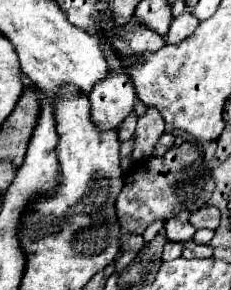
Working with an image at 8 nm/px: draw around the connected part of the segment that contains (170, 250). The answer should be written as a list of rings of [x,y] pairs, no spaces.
[[[168,241],[166,243],[166,247],[164,247],[164,261],[172,261],[172,259],[178,259],[180,255],[182,255],[182,249],[184,249],[184,245],[182,243],[172,243],[172,241]]]

